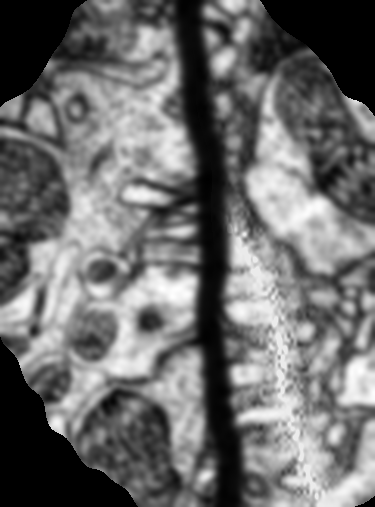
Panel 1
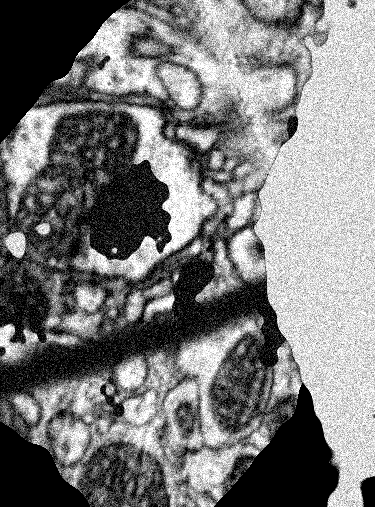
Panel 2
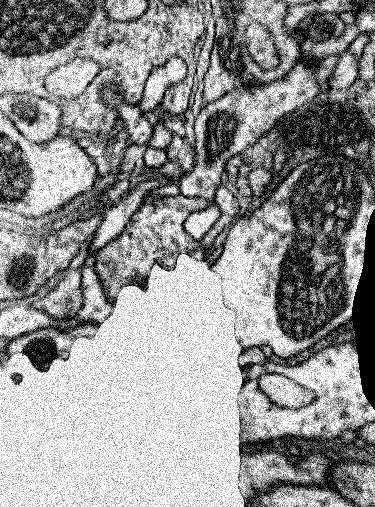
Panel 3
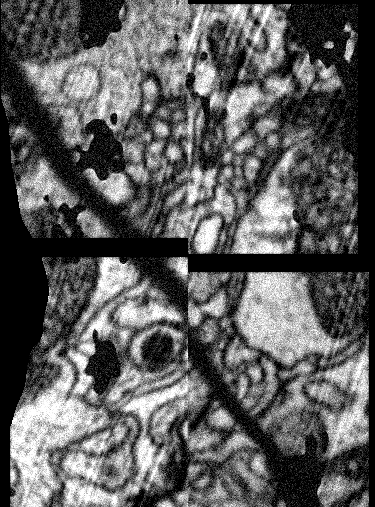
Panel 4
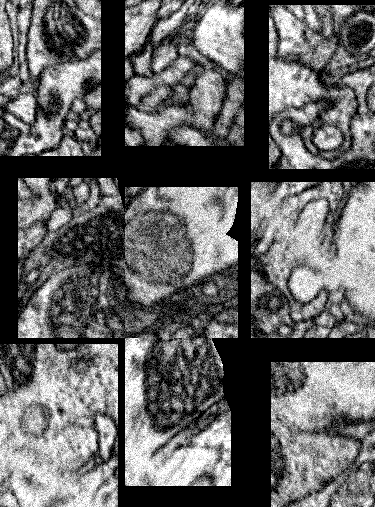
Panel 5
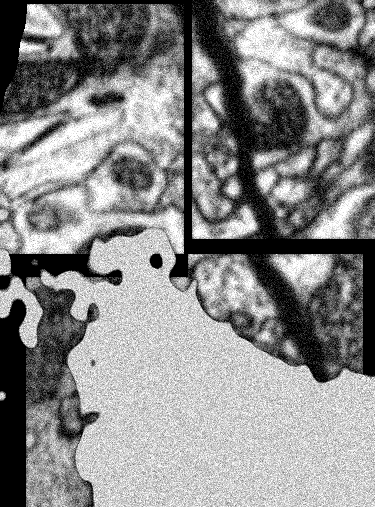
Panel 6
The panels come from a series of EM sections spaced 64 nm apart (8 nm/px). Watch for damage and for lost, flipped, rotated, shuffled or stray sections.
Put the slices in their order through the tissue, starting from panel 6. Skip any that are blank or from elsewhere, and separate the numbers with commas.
6, 1, 5, 4, 3, 2

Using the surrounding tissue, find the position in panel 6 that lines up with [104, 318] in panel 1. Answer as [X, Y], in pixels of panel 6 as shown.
[79, 208]

